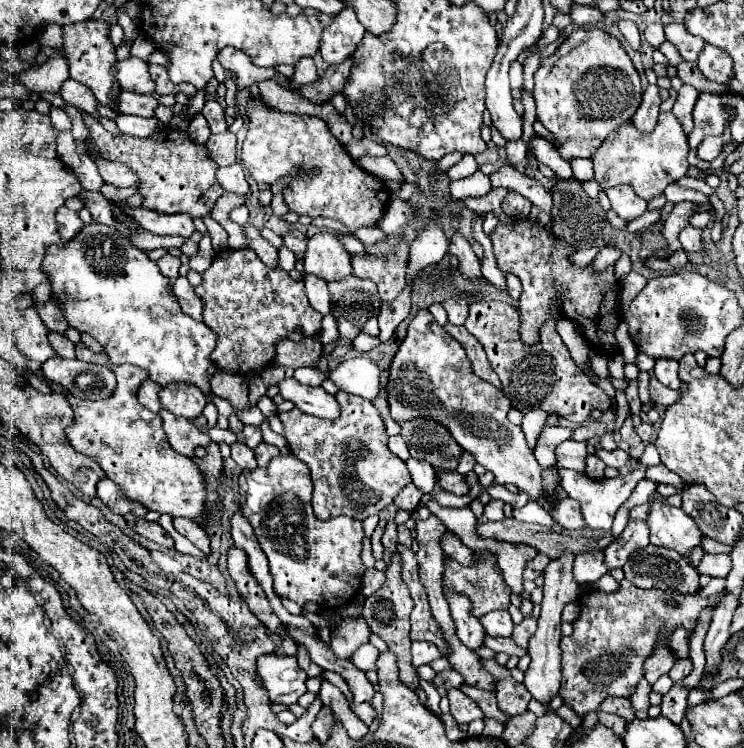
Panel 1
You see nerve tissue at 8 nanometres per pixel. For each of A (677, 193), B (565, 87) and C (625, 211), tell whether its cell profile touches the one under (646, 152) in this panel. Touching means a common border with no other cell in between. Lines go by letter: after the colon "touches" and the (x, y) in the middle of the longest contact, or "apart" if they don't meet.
A: touches (667, 185)
B: touches (607, 137)
C: touches (632, 189)

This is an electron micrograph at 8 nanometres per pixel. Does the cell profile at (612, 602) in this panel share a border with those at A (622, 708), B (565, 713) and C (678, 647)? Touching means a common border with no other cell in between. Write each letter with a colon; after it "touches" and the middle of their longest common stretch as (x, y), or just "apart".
A: touches (610, 696)
B: touches (572, 710)
C: touches (683, 628)

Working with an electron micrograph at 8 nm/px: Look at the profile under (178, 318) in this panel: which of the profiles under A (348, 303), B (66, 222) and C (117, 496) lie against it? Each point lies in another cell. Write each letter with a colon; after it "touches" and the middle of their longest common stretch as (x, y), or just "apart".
A: apart
B: touches (75, 235)
C: apart

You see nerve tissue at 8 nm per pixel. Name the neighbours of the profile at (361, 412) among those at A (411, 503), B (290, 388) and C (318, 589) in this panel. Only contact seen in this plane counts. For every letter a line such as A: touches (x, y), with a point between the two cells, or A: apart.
A: touches (400, 490)
B: touches (320, 416)
C: touches (312, 494)

